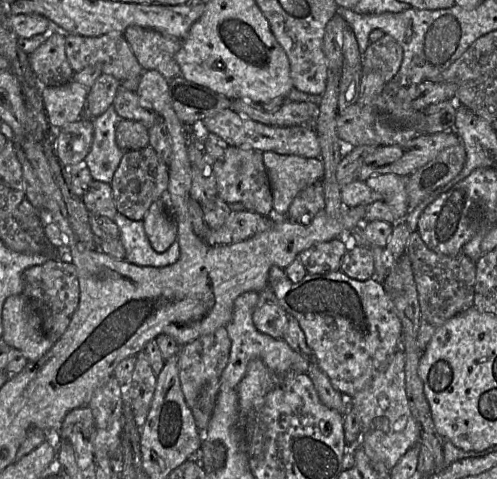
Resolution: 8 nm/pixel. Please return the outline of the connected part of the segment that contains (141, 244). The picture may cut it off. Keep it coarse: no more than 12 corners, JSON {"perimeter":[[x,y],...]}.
{"perimeter":[[117,212],[114,217],[125,260],[164,267],[180,256],[177,240],[156,252],[142,221]]}

